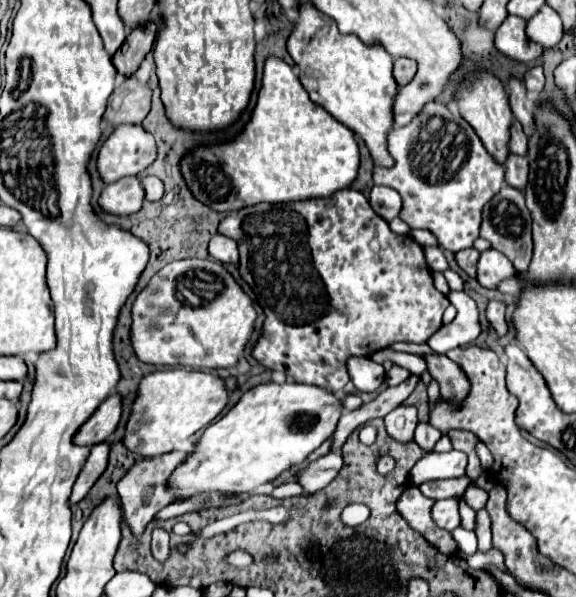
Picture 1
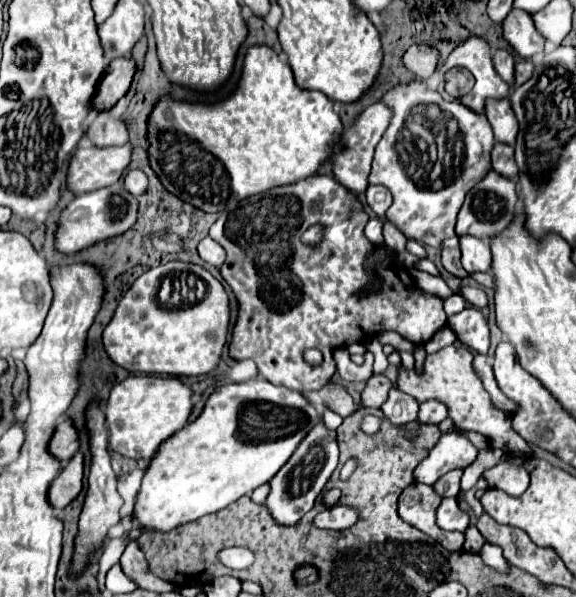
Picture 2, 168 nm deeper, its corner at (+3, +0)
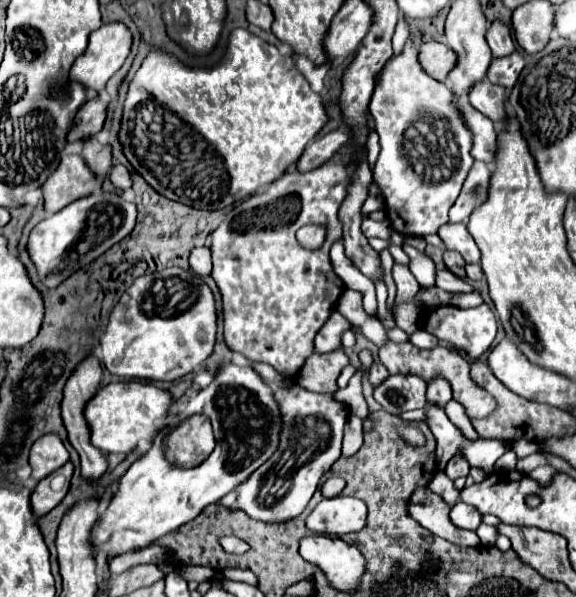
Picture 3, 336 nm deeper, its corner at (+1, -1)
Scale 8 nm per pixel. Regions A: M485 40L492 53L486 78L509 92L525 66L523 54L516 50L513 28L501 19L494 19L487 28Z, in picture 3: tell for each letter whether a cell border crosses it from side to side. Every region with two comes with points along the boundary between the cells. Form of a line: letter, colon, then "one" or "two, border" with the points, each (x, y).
A: two, border (516, 50), (508, 55), (492, 58)

